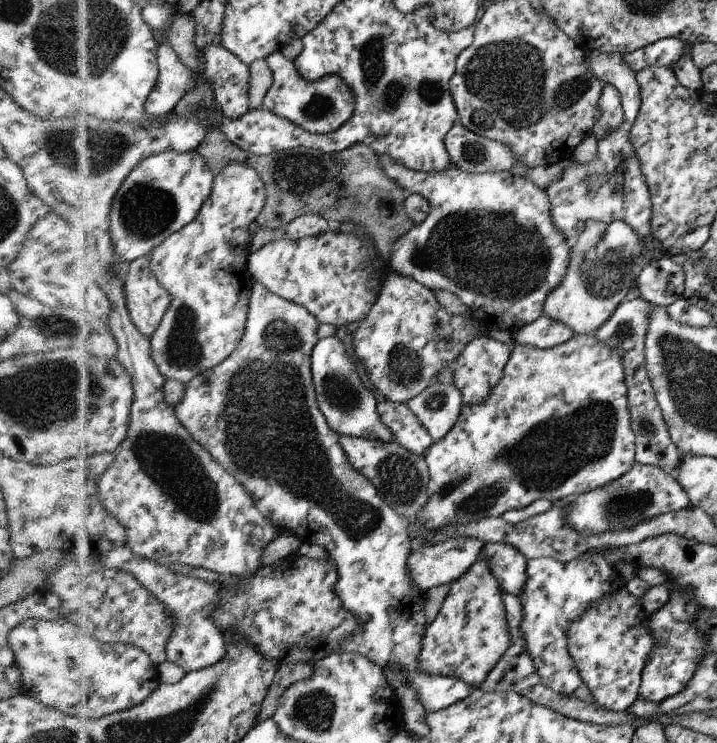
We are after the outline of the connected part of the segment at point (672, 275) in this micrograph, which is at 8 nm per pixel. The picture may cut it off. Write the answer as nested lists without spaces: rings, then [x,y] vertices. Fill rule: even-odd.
[[[664,255],[659,260],[649,261],[638,271],[635,287],[641,299],[656,307],[666,307],[682,297],[684,280],[682,265]]]

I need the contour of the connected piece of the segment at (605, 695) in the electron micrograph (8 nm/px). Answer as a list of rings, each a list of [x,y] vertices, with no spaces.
[[[625,587],[594,602],[582,617],[570,625],[570,654],[598,706],[624,712],[640,696],[641,677],[657,644],[650,621],[651,615],[641,600]]]

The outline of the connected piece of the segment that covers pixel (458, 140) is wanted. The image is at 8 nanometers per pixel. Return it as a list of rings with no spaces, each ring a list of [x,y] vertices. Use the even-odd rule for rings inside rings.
[[[459,122],[445,138],[445,147],[452,163],[470,174],[509,171],[520,164],[512,147],[474,134]]]

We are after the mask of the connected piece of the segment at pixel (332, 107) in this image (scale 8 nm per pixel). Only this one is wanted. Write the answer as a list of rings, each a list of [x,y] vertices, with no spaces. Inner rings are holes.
[[[282,50],[274,52],[267,59],[275,76],[274,86],[268,92],[264,103],[264,107],[269,111],[292,120],[297,128],[319,135],[340,129],[353,116],[357,106],[357,96],[340,75],[330,74],[318,82],[310,82],[298,70],[297,63],[288,58]]]

